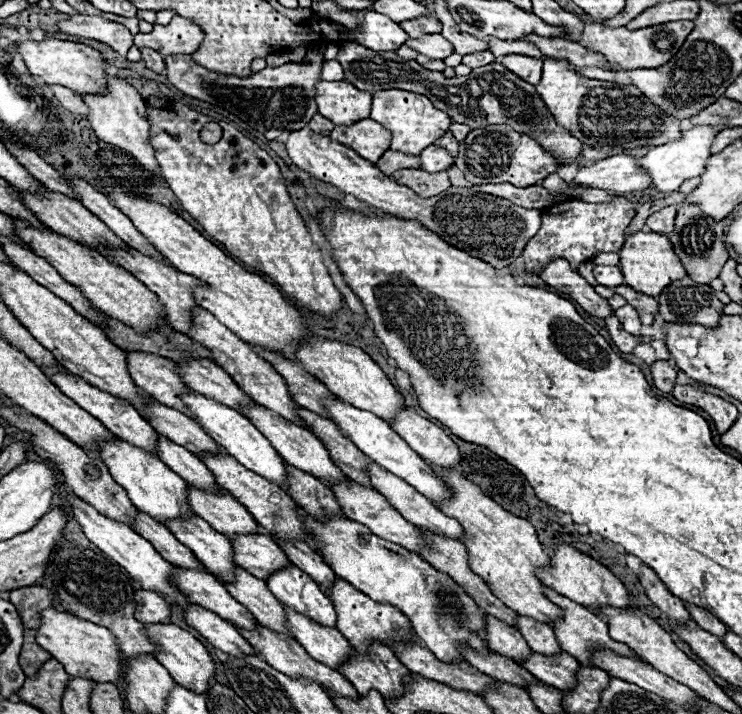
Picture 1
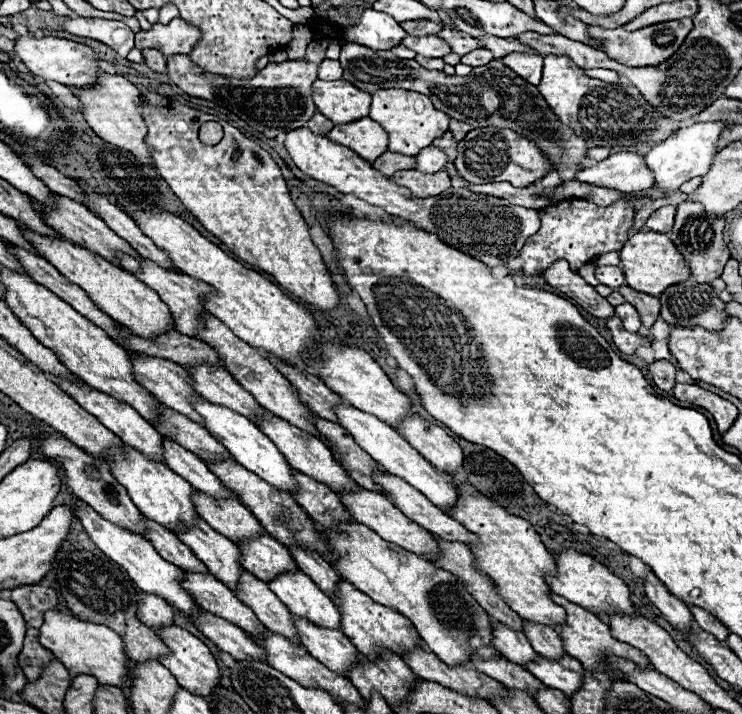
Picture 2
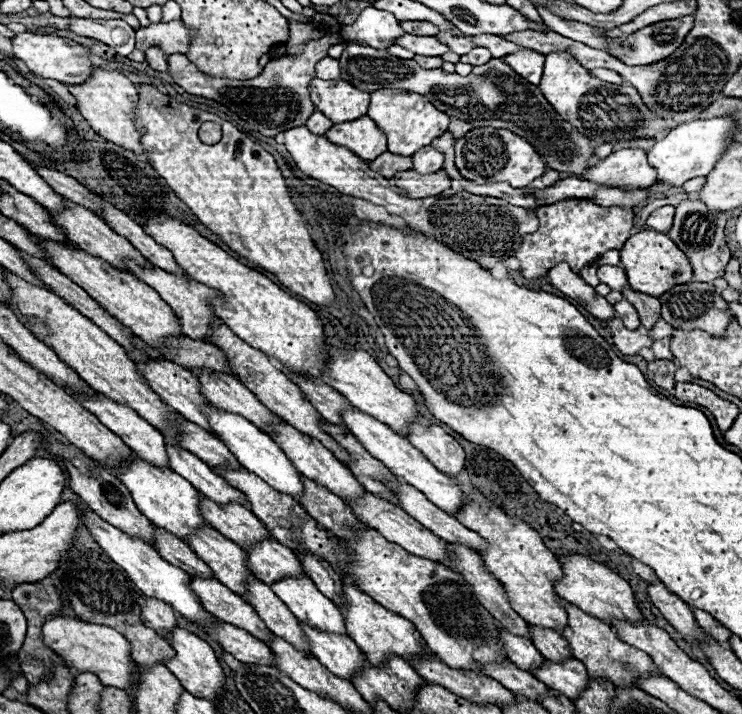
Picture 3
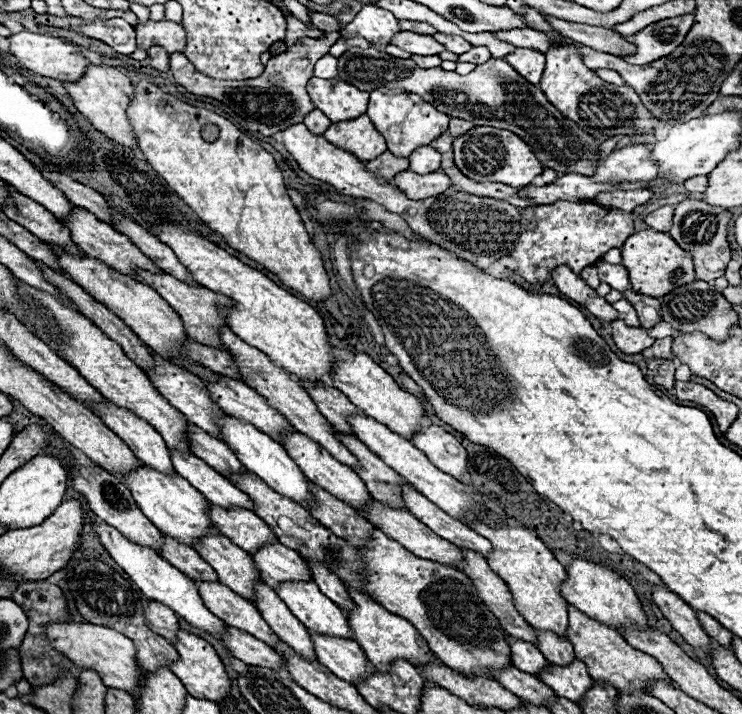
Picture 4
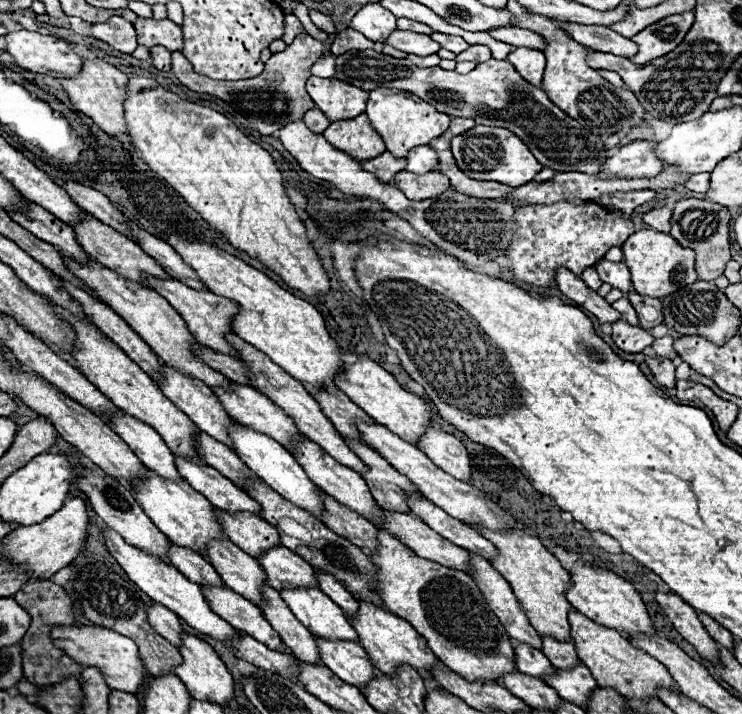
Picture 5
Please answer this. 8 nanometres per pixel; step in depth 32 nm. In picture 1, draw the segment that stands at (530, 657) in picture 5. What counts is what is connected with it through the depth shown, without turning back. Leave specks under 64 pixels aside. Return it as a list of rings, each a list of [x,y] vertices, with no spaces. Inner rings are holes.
[[[486,614],[486,620],[488,620],[488,642],[494,652],[518,664],[520,660],[526,660],[532,654],[532,648],[526,644],[524,636],[518,630],[508,628],[508,624],[504,624],[502,620],[496,620],[490,614]]]

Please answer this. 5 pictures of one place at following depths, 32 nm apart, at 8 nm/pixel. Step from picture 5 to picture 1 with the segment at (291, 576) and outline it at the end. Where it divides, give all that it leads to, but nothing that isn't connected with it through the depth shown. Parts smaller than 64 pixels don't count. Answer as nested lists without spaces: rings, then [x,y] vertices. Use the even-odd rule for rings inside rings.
[[[254,534],[232,538],[232,546],[236,552],[236,564],[260,580],[270,578],[276,570],[292,566],[286,552],[270,536]]]

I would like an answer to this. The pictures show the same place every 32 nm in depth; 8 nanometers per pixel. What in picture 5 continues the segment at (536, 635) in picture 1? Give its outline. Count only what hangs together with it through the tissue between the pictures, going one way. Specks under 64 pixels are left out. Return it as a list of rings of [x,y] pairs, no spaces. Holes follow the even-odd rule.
[[[542,636],[542,652],[548,656],[548,660],[554,664],[554,668],[574,668],[580,664],[580,658],[576,654],[574,644],[570,642],[558,642],[550,636]]]

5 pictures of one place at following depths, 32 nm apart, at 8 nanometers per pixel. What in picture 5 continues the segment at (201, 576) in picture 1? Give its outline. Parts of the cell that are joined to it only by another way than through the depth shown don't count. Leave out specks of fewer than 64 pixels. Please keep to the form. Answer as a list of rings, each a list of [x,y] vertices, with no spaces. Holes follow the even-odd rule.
[[[202,586],[204,596],[208,596],[208,602],[224,620],[228,620],[234,628],[240,628],[248,636],[254,636],[262,644],[268,644],[274,652],[284,652],[284,642],[280,634],[270,626],[270,622],[264,618],[262,610],[256,608],[250,600],[244,600],[244,596],[232,592],[230,588],[216,588],[216,586]]]

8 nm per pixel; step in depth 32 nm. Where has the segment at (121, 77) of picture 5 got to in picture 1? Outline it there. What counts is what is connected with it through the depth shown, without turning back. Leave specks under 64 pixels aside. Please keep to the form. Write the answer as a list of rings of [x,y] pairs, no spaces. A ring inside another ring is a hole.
[[[106,78],[104,94],[82,94],[82,100],[88,106],[86,118],[100,140],[128,150],[144,168],[158,174],[154,150],[148,144],[148,120],[144,116],[144,100],[134,86],[130,86],[124,78]]]

